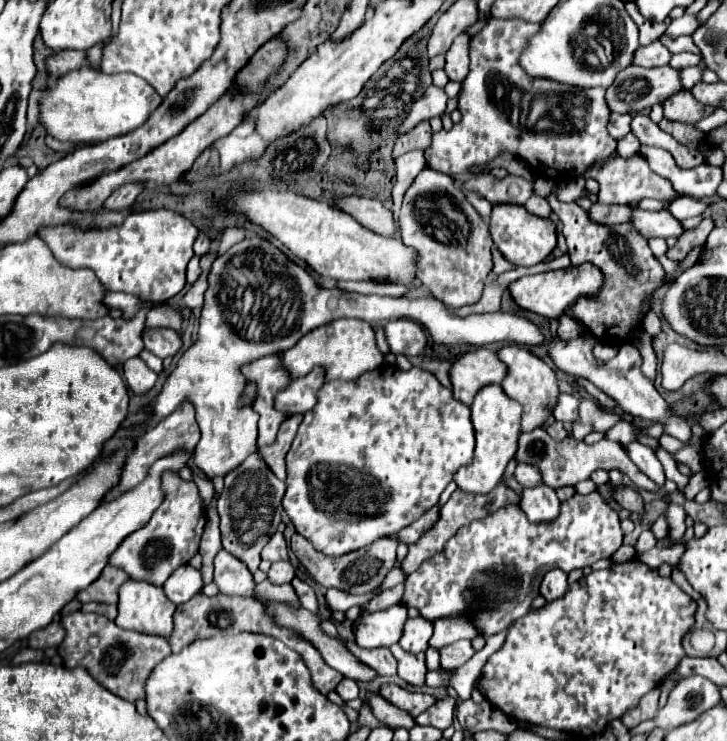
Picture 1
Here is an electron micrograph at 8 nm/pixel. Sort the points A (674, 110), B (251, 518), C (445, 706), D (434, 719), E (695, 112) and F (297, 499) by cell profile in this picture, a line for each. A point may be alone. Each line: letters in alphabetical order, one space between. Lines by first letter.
A E
B
C D
F

